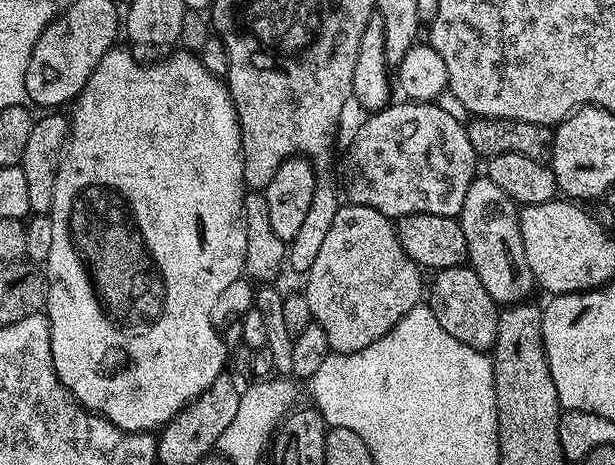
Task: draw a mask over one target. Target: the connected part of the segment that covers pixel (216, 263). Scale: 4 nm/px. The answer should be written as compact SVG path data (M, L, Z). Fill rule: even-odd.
M116 45L113 46L111 51L105 53L102 61L98 61L94 73L88 78L80 94L76 96L74 106L71 108L73 111L72 115L70 114L70 138L67 140L66 146L63 148L58 160L56 180L54 181L54 201L50 212L50 218L54 225L54 238L50 240L50 257L46 264L46 314L50 325L50 353L54 361L56 376L60 384L74 396L76 402L82 404L88 411L93 411L95 415L102 415L105 419L109 419L118 429L152 433L166 426L187 403L193 403L202 392L210 389L210 385L214 385L214 381L218 376L225 374L224 362L225 365L229 362L230 351L228 347L224 348L224 343L220 340L220 335L216 332L215 325L212 324L212 310L215 309L216 302L235 285L236 278L245 274L246 225L244 224L244 196L246 194L246 186L243 179L243 145L240 140L239 119L236 116L232 95L228 92L225 80L214 77L214 73L210 73L206 69L206 65L202 65L199 54L189 53L183 49L177 50L177 55L172 55L169 59L162 60L161 63L152 63L149 67L143 67L131 55L133 52L131 50L128 51L123 51L120 45Z

